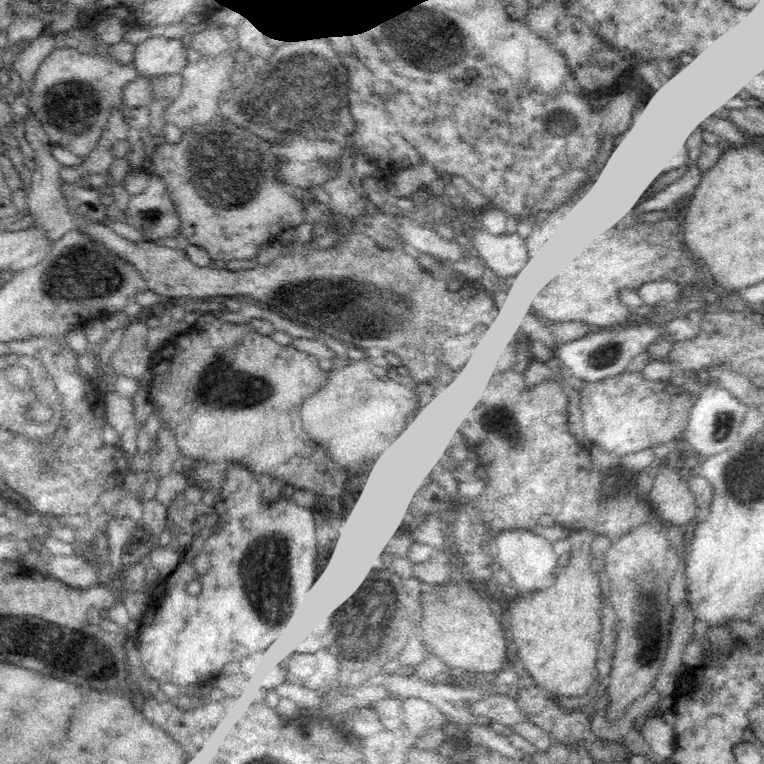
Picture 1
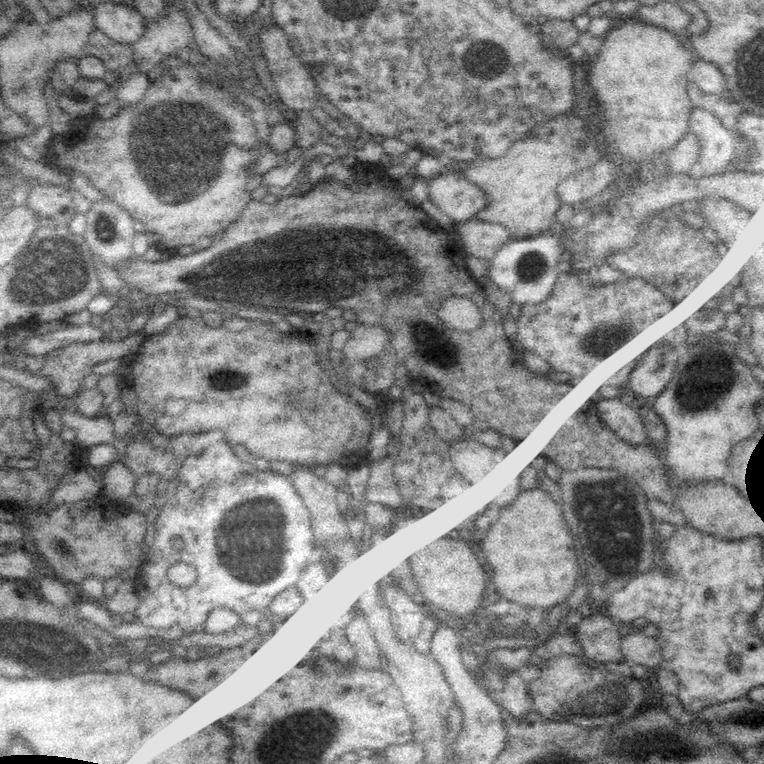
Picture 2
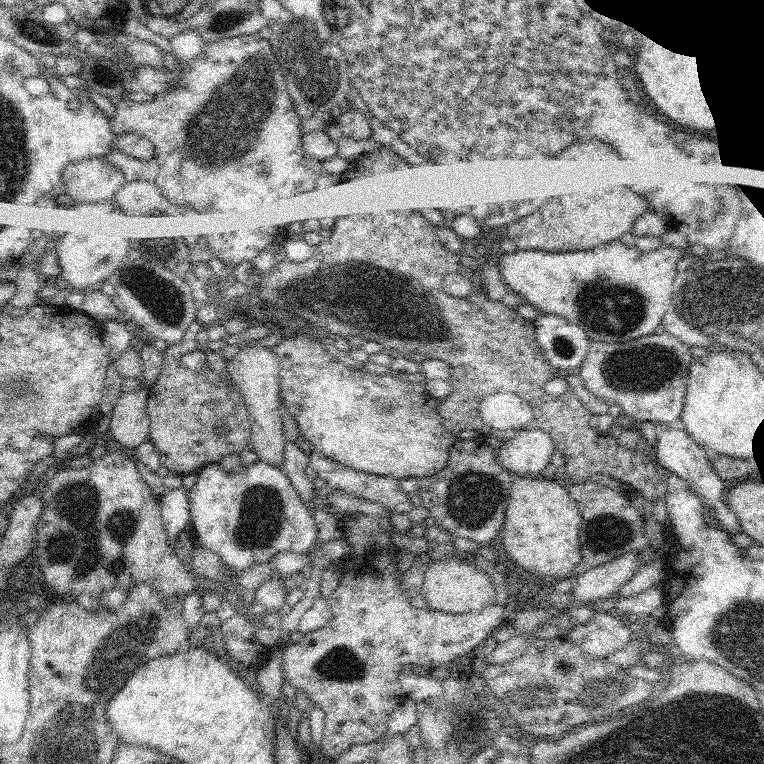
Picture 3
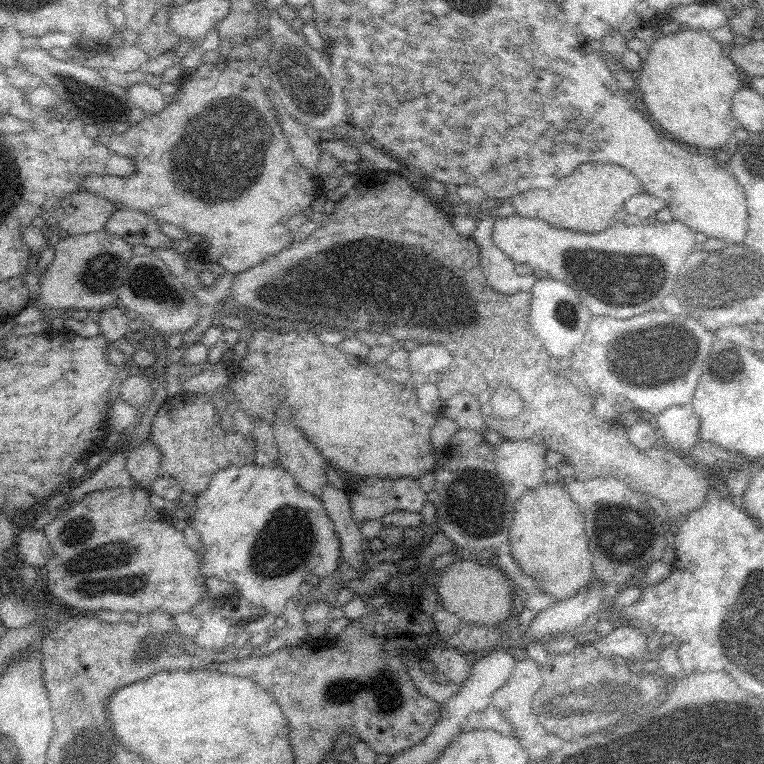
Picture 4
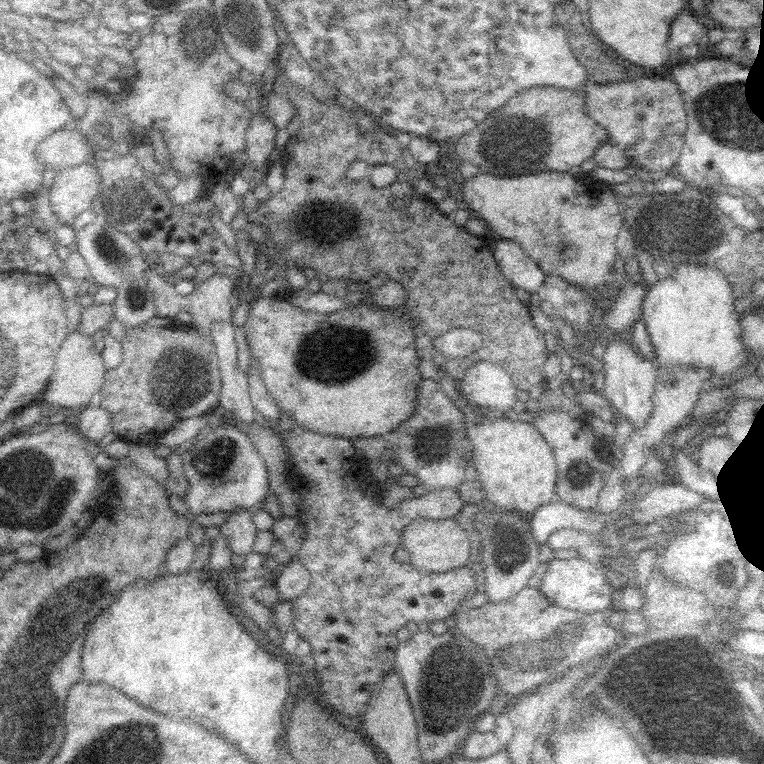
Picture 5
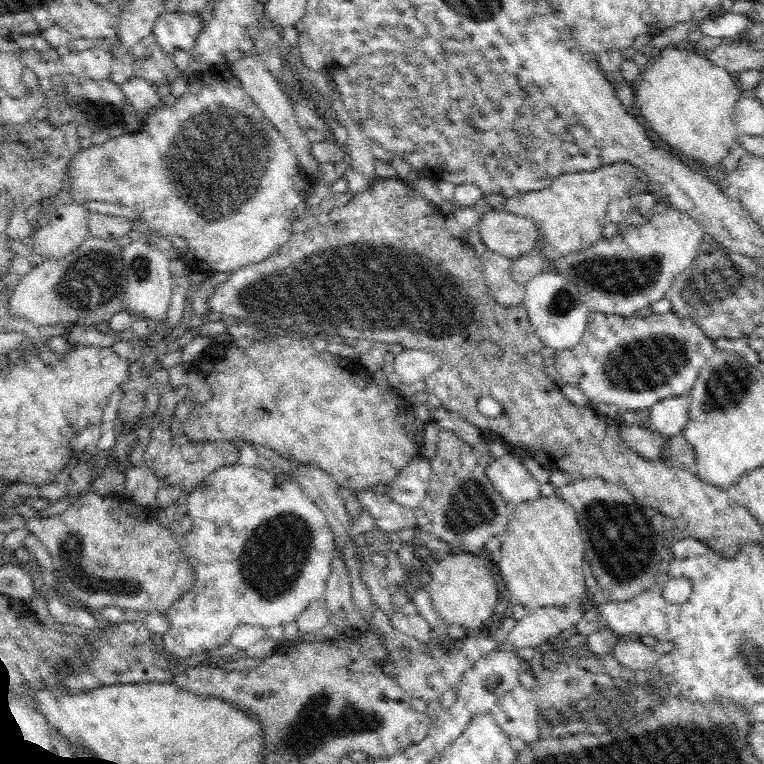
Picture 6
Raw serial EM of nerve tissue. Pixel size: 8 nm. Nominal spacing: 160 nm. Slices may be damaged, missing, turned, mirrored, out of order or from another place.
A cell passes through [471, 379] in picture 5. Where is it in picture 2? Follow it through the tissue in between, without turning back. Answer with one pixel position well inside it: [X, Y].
[482, 468]

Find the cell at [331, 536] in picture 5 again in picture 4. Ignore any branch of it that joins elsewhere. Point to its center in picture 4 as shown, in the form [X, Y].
[355, 685]

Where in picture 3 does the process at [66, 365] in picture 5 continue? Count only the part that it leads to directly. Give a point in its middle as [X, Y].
[130, 426]

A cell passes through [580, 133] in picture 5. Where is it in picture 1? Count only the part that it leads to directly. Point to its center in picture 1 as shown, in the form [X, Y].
[612, 255]

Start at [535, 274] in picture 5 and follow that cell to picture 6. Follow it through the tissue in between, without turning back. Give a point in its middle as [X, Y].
[555, 310]

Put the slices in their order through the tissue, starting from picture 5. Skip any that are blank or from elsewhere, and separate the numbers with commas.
5, 3, 4, 6, 2, 1

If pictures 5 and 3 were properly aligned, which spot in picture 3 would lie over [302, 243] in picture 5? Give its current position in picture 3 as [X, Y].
[356, 305]

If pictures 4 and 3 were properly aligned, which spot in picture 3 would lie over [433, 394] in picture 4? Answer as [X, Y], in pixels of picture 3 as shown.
[426, 406]

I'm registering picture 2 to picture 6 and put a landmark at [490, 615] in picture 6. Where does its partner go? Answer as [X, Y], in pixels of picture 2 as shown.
[488, 602]

